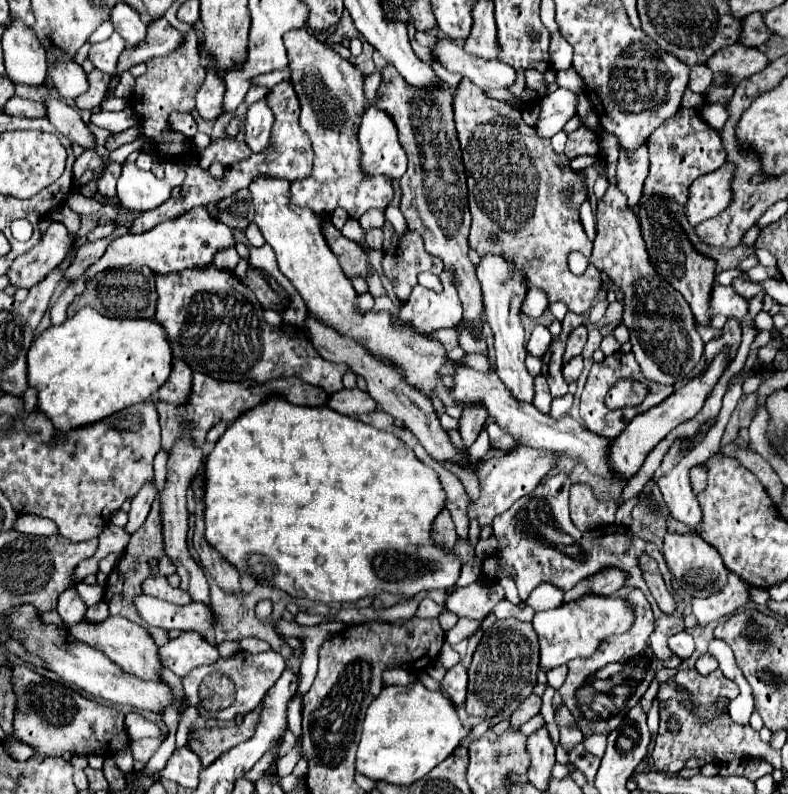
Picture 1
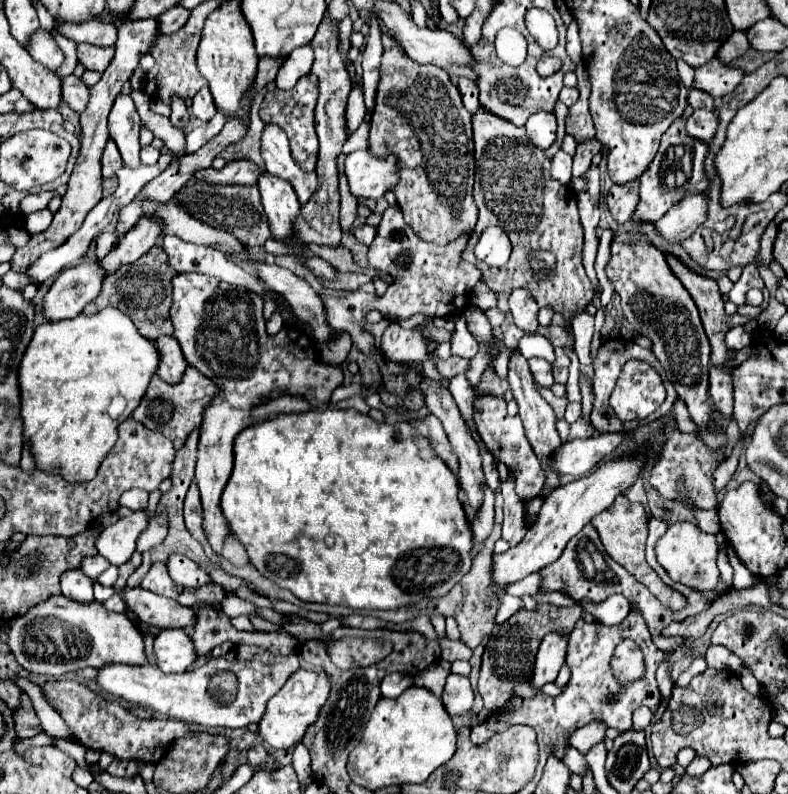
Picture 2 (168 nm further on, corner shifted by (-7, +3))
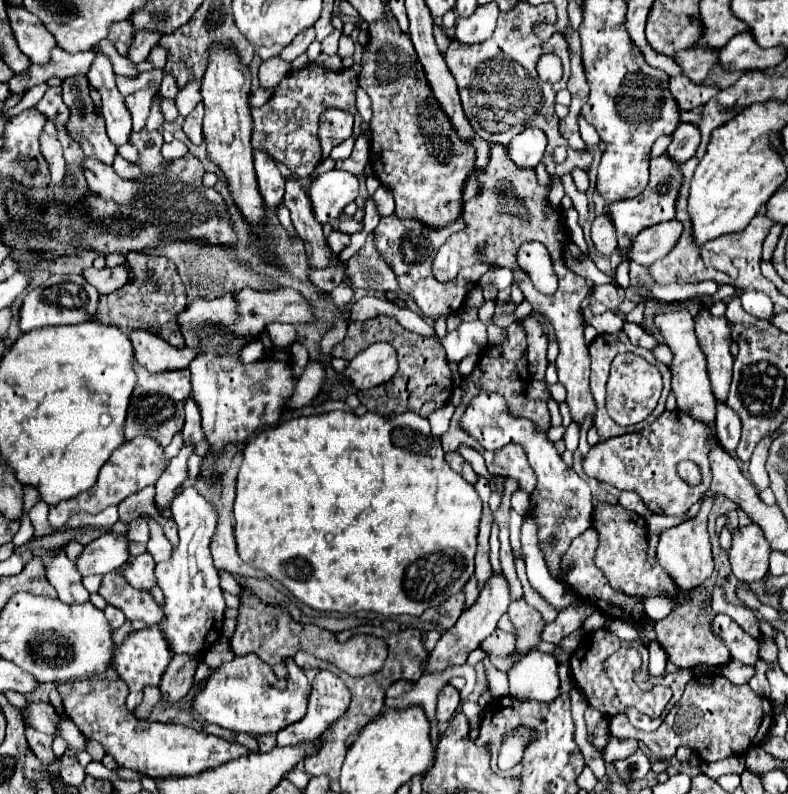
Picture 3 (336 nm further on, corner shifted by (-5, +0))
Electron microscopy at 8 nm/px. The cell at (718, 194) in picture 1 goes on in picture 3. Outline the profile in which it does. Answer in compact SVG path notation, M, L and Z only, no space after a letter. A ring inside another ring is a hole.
M675 219L659 223L655 227L647 227L633 239L633 245L625 253L621 249L617 249L617 253L627 255L639 265L651 265L653 261L669 253L669 249L677 243L681 235L681 229L681 223Z

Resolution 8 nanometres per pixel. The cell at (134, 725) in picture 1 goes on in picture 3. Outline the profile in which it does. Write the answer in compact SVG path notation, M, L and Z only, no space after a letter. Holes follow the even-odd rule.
M145 627L141 631L131 631L123 643L119 643L115 647L115 653L113 653L113 659L111 659L111 665L113 669L119 673L119 677L127 683L129 687L129 697L127 697L127 709L133 711L137 707L137 703L141 703L143 699L143 689L147 685L159 685L161 681L161 675L163 671L167 669L169 661L171 661L171 651L169 651L169 645L167 641L163 639L163 633L157 629L157 627Z

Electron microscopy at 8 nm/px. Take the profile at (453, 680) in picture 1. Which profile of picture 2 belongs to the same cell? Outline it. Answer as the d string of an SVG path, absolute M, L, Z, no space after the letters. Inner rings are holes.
M449 674L441 698L443 698L443 704L451 716L471 712L473 688L471 688L469 678L461 676L461 674Z

